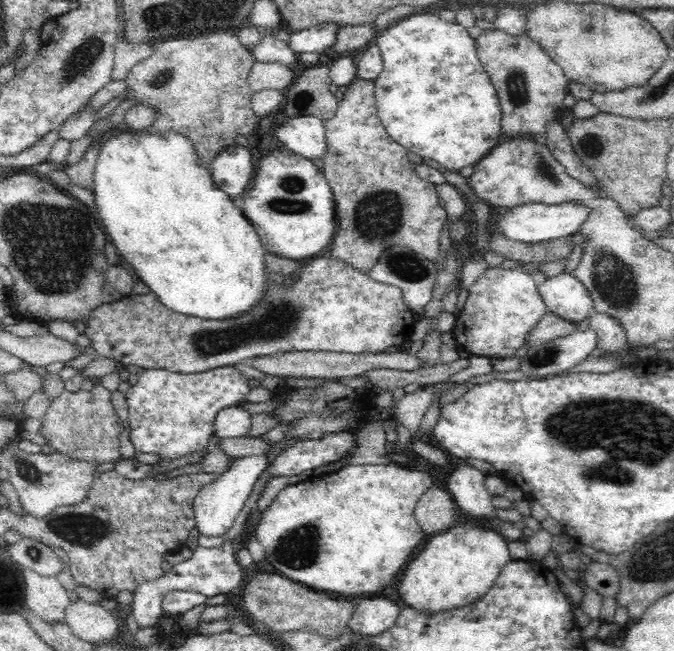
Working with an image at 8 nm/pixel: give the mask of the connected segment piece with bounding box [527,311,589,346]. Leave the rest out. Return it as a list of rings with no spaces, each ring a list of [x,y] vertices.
[[[547,311],[544,318],[540,320],[540,324],[530,333],[528,345],[540,344],[544,340],[552,340],[556,336],[566,336],[572,334],[577,328],[587,325],[589,317],[582,321],[574,321],[574,319],[566,319],[552,311]]]

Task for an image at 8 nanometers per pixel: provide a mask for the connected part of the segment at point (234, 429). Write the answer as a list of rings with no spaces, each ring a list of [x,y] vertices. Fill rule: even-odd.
[[[232,404],[218,408],[212,420],[213,434],[219,438],[236,438],[245,436],[250,426],[251,414],[242,409],[242,405]]]

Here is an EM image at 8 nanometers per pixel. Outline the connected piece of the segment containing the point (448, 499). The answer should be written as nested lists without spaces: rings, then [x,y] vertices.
[[[430,482],[416,500],[415,517],[427,534],[446,530],[458,517],[459,510],[450,491]]]

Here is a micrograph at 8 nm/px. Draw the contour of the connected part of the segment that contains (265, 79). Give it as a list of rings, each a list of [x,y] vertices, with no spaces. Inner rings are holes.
[[[256,60],[248,72],[247,83],[254,92],[264,88],[279,88],[286,90],[306,68],[304,64],[295,61],[288,66],[283,62],[260,62]]]

